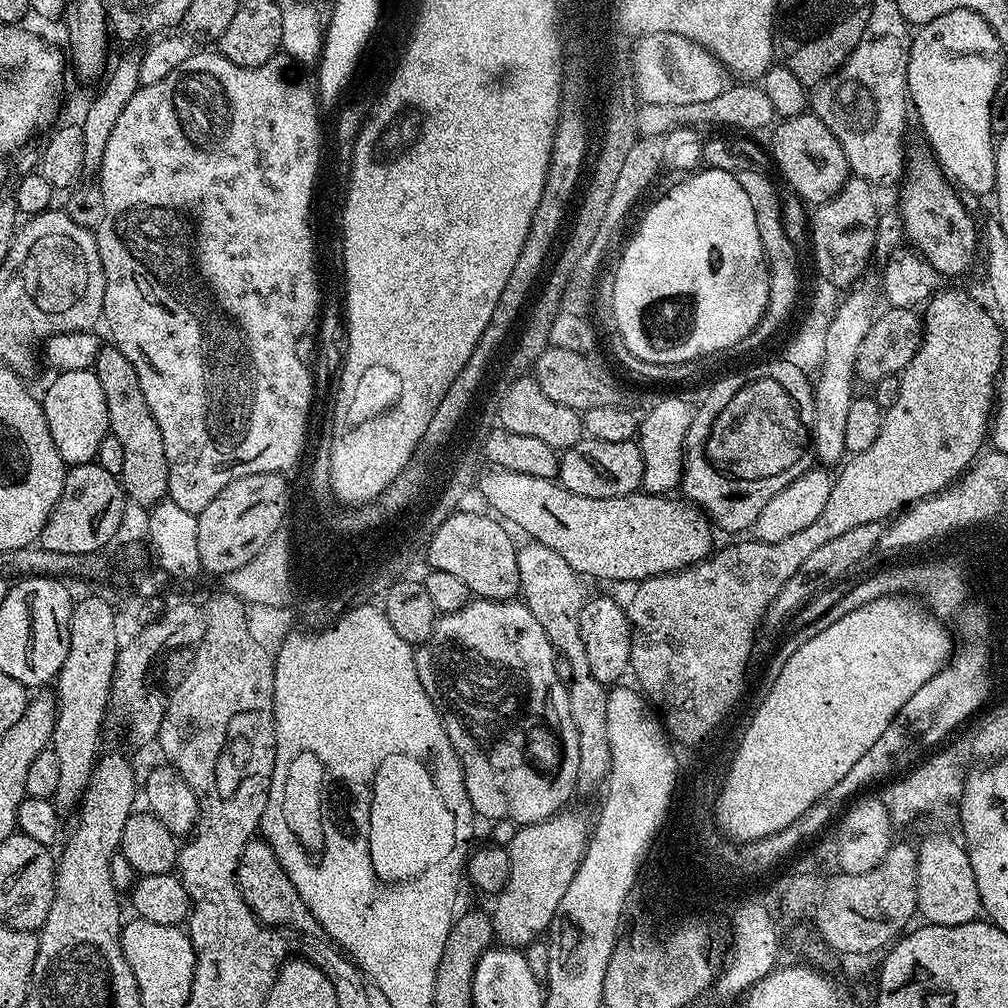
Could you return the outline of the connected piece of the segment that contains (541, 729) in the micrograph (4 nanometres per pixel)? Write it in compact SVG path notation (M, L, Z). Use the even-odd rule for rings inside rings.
M469 599L463 608L459 608L456 612L443 613L437 619L428 640L415 649L415 654L418 678L422 682L426 694L432 699L436 709L440 711L440 720L443 722L446 734L460 760L473 813L477 817L485 816L488 822L512 820L515 825L523 826L549 820L555 812L561 811L571 801L568 799L571 798L572 791L578 788L578 730L574 726L574 718L570 718L568 685L560 681L558 675L554 674L557 653L552 647L550 638L546 638L546 630L542 630L538 618L534 618L534 614L530 614L527 606L519 599Z

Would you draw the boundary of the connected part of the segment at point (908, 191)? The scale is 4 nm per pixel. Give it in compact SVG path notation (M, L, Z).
M935 159L916 160L907 165L902 177L904 189L900 192L900 220L904 223L904 232L913 249L928 260L929 266L933 267L941 277L960 276L972 264L976 256L976 244L978 248L978 224L972 221L966 205L960 201L961 193L957 191L951 180L948 179L943 168Z

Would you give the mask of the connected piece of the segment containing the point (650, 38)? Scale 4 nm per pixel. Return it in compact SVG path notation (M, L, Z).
M650 32L639 38L631 56L636 90L645 105L685 108L694 102L710 102L710 98L718 98L729 87L730 76L724 65L693 40L669 32Z

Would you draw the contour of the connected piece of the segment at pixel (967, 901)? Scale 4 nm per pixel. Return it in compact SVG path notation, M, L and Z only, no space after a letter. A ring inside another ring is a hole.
M932 834L916 849L916 906L922 920L934 925L956 926L977 919L983 908L967 849L946 834Z

